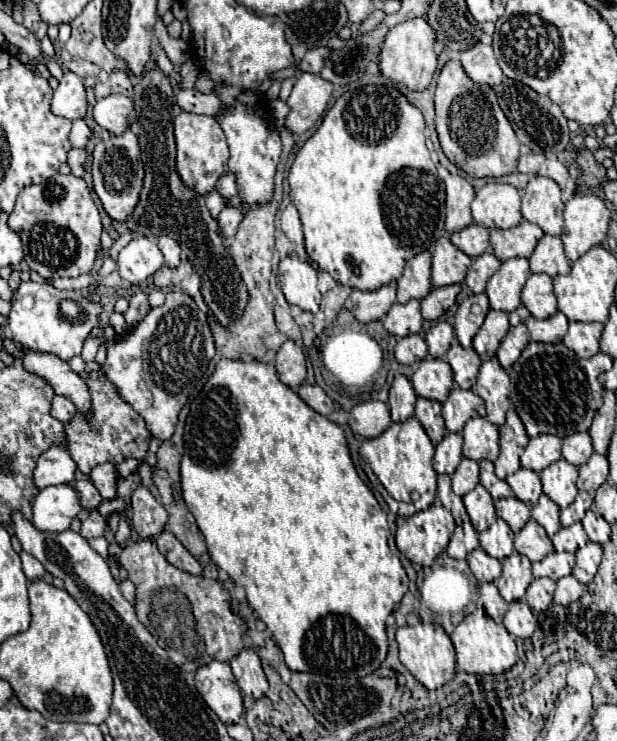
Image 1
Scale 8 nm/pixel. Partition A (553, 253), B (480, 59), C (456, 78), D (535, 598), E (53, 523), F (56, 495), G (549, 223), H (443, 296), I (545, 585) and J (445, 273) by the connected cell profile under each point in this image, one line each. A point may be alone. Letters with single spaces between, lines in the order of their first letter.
A
B
C
D I
E F
G
H
J

